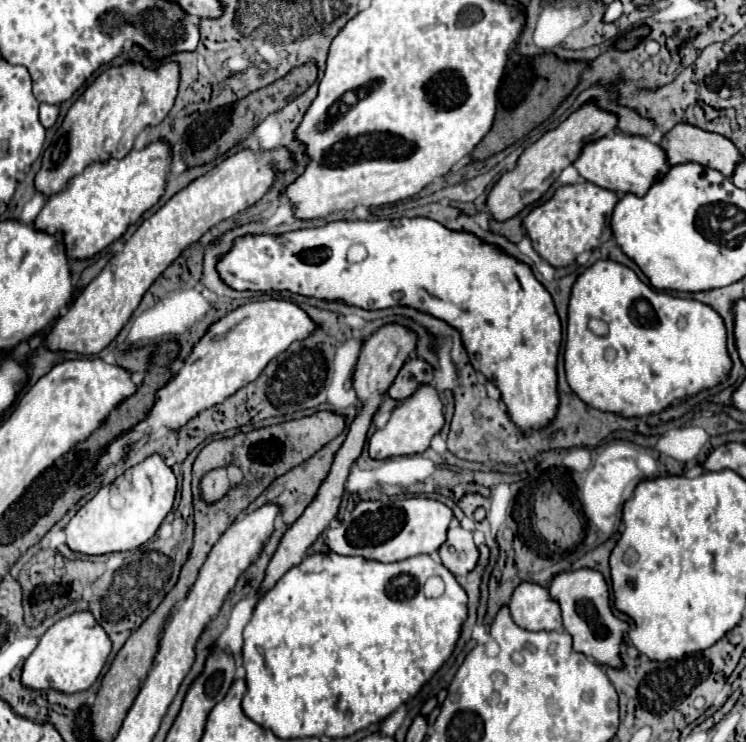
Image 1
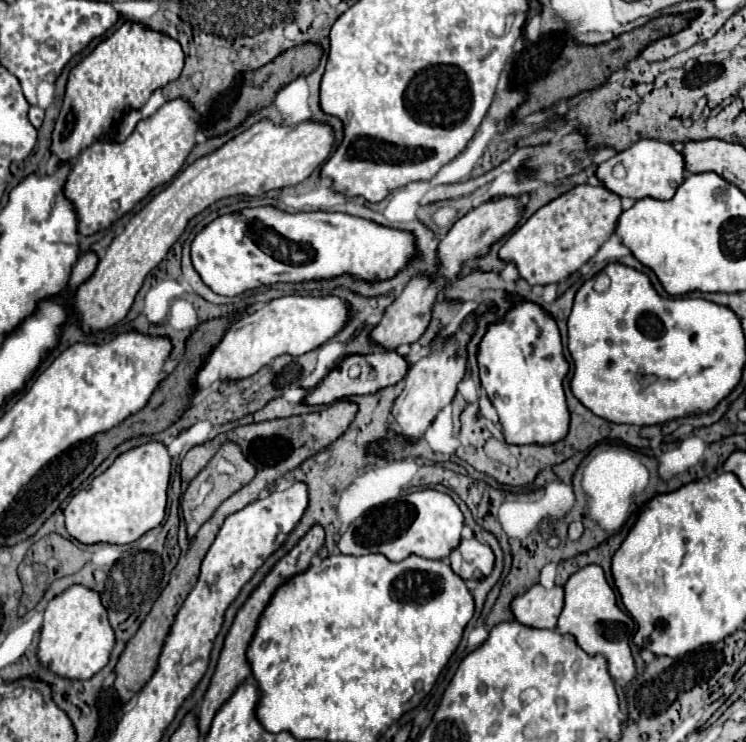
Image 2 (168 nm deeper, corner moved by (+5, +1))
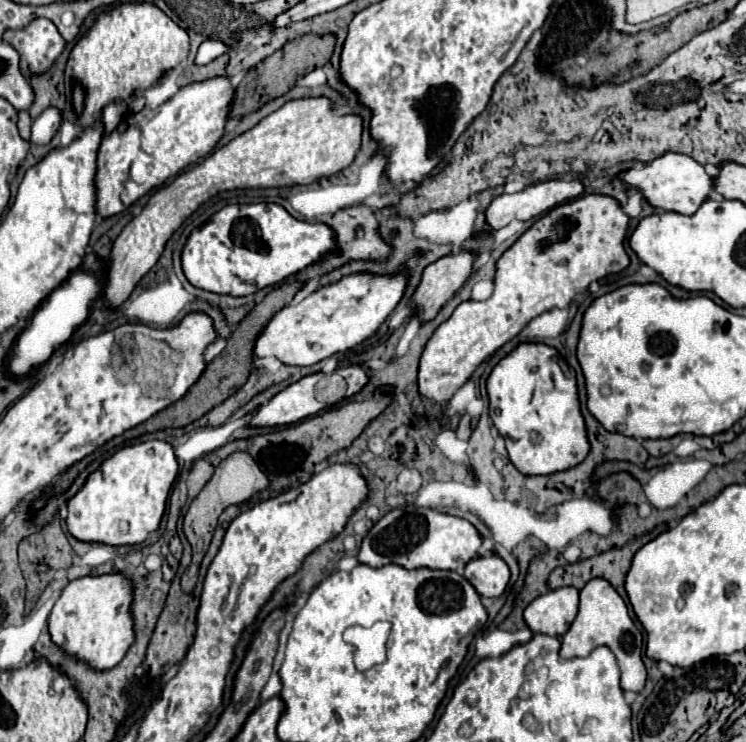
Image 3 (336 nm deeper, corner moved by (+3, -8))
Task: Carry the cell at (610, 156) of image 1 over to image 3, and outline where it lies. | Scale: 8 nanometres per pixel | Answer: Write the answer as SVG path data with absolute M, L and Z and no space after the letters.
M665 153L645 165L625 169L619 173L619 179L629 187L639 189L643 199L653 209L675 211L683 215L693 215L699 209L699 205L711 195L713 189L713 177L705 171L705 167L695 159L679 153Z

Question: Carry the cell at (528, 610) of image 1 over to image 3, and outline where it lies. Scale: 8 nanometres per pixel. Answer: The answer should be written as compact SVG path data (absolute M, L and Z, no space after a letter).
M561 587L547 591L531 601L523 613L527 627L533 633L543 635L565 635L577 615L579 591L575 587Z

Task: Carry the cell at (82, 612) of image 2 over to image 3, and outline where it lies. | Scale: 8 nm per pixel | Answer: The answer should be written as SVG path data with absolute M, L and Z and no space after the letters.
M121 575L81 577L71 581L57 599L49 615L51 641L67 655L85 659L93 671L113 669L133 643L133 621L129 615L129 603L133 589Z

